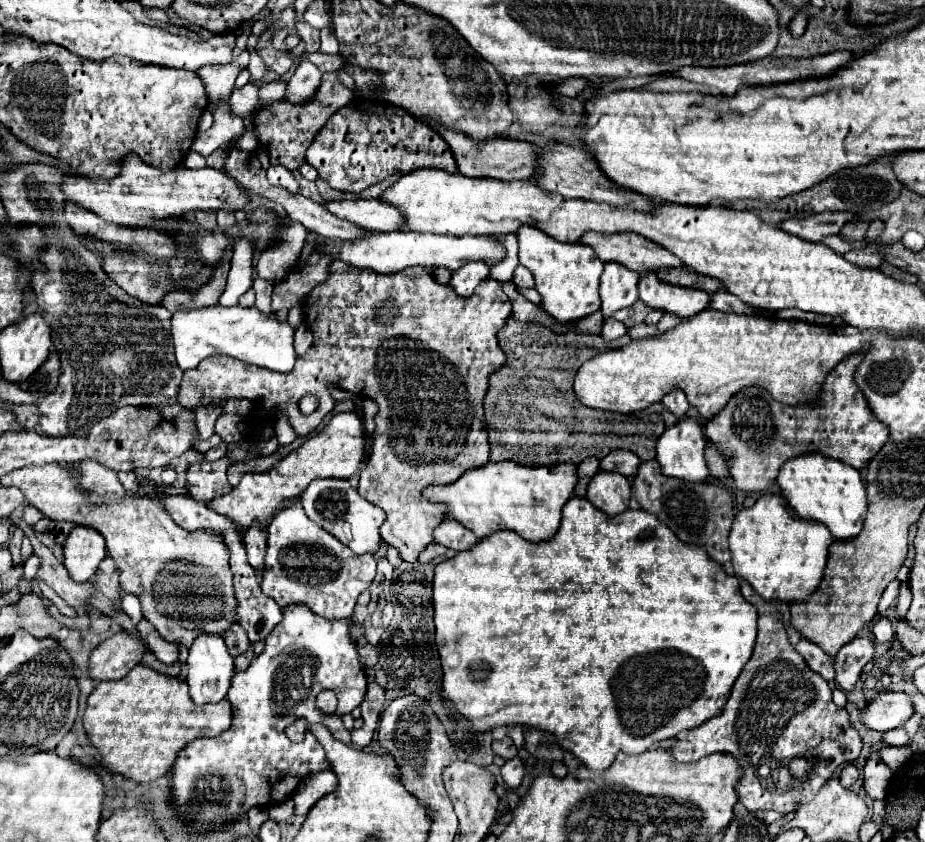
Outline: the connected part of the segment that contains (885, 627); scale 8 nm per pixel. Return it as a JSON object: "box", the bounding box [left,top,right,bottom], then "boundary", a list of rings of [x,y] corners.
{"box":[873,618,891,642],"boundary":[[[881,618],[879,622],[875,622],[873,624],[873,638],[875,638],[875,642],[889,642],[891,640],[891,622],[887,620],[887,618]]]}

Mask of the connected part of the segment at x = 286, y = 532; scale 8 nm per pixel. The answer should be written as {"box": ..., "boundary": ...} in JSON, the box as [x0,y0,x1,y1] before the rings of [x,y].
{"box":[261,502,375,620],"boundary":[[[299,502],[279,510],[267,526],[267,554],[261,590],[281,608],[303,604],[327,620],[347,620],[353,616],[357,596],[371,586],[373,578],[375,558],[351,552],[345,544],[311,522]]]}

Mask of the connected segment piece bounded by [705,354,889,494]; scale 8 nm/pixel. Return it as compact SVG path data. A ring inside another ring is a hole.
M861 354L843 360L825 380L823 390L815 404L785 406L775 402L765 388L745 388L729 400L729 404L705 426L705 438L713 442L721 456L729 460L729 476L735 480L737 488L745 494L767 492L779 468L801 454L823 454L827 458L841 460L855 470L861 470L869 460L887 444L889 430L885 424L877 422L869 406L865 406L865 396L853 384L855 366L861 362Z

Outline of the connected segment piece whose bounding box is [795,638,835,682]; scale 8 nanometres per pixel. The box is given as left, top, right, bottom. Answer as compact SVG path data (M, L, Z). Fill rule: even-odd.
M799 640L797 648L795 648L803 660L807 662L807 666L817 672L823 680L831 682L835 678L835 670L833 670L833 658L831 656L825 656L825 652L821 652L821 648L817 648L815 644L811 644L809 640Z

